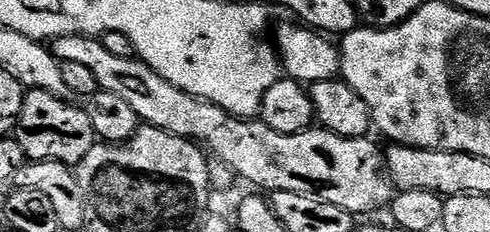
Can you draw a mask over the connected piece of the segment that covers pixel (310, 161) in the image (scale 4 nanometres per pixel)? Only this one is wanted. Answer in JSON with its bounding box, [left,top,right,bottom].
[51,34,391,216]

